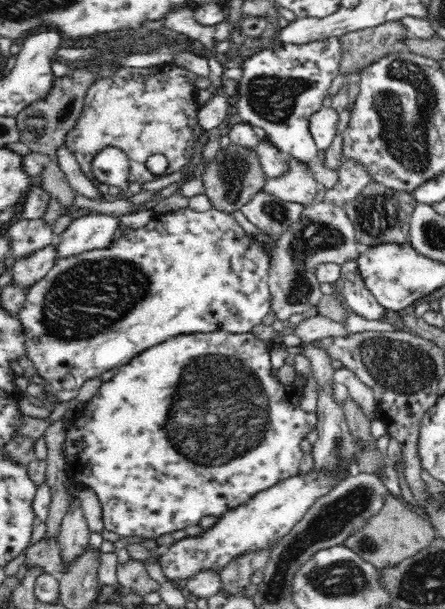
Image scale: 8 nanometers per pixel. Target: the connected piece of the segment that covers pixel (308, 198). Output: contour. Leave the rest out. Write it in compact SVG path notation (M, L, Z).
M292 158L288 161L295 169L276 178L267 178L262 191L289 203L307 206L316 202L317 189L322 186L310 174L303 172L307 164Z

